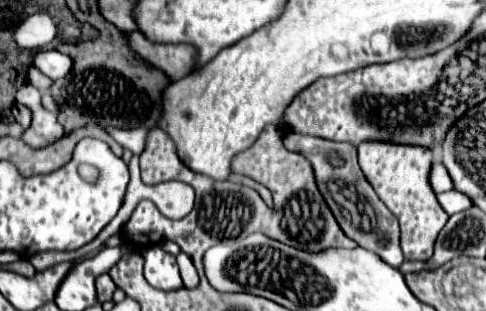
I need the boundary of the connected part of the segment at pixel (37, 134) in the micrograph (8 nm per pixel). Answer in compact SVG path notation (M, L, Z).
M42 103L34 105L34 113L32 115L34 115L32 117L32 125L22 135L22 139L28 145L40 149L44 145L50 145L50 143L58 141L64 135L62 125L58 123L58 115L48 111L46 107L42 107Z

